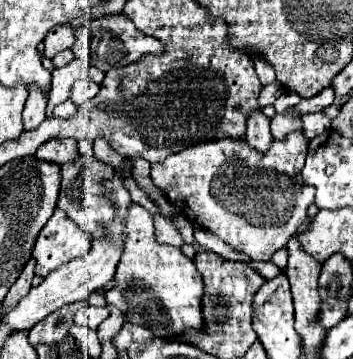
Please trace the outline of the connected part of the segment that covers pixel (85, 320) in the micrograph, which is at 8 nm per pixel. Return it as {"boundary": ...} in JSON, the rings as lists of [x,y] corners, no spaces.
{"boundary":[[[86,305],[84,309],[76,311],[74,315],[74,323],[78,325],[86,325],[90,329],[98,329],[98,325],[110,315],[110,311],[106,307],[92,307],[92,305]]]}

